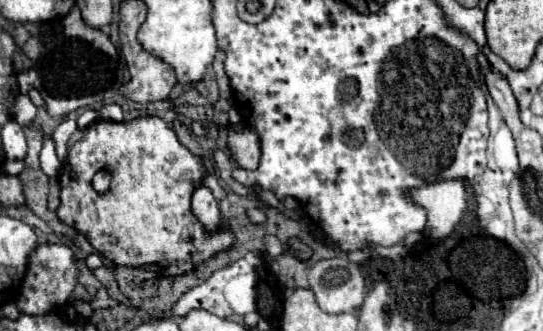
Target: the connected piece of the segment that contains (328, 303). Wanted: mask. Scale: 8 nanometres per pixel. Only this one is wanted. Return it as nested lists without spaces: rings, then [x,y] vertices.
[[[343,256],[319,260],[309,270],[309,288],[327,314],[353,312],[363,304],[365,280],[357,264]]]

